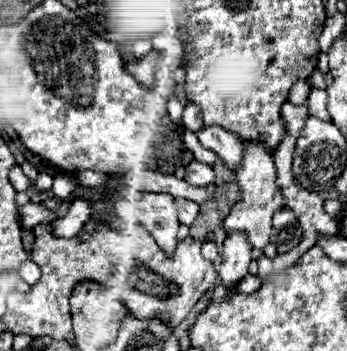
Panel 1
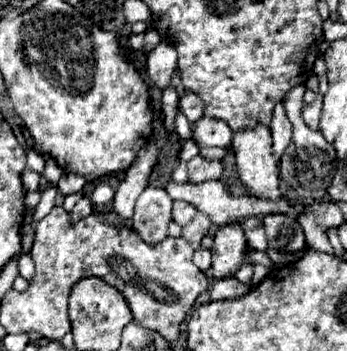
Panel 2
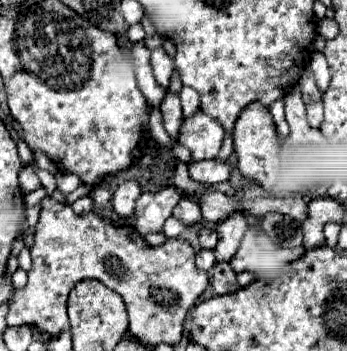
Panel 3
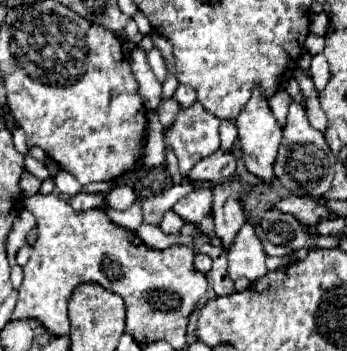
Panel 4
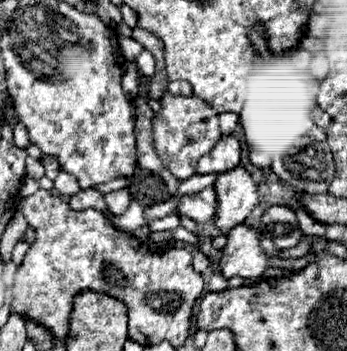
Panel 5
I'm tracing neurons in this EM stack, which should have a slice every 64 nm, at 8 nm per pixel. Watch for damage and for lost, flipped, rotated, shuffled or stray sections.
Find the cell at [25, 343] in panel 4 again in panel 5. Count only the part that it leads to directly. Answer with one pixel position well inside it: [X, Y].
[10, 340]

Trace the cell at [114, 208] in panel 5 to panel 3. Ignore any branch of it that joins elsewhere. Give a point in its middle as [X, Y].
[125, 199]

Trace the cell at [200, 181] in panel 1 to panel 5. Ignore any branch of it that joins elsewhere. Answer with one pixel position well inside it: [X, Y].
[226, 155]

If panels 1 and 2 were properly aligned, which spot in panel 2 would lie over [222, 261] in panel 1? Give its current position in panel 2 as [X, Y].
[213, 265]

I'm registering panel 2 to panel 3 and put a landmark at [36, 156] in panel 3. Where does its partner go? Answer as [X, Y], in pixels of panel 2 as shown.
[40, 157]

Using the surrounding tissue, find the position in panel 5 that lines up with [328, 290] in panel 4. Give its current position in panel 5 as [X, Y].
[329, 293]

